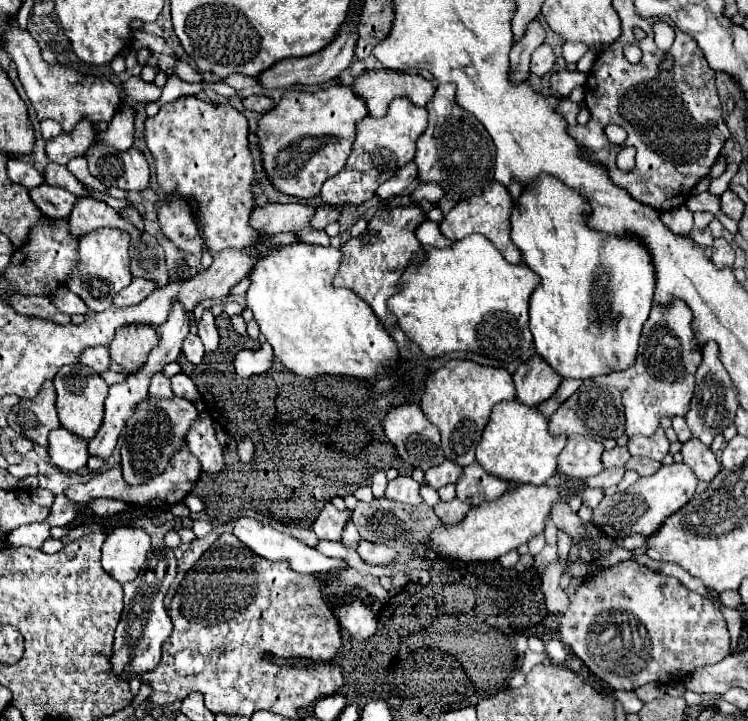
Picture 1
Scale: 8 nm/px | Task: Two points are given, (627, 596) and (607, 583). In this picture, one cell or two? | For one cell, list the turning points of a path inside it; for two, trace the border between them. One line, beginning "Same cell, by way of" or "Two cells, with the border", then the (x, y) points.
Same cell, by way of (622, 583)

